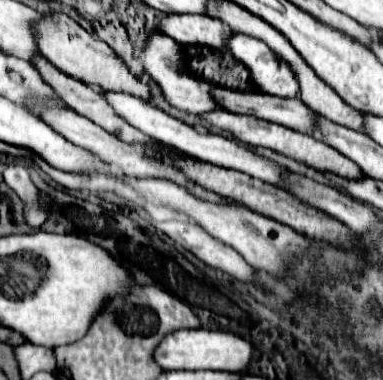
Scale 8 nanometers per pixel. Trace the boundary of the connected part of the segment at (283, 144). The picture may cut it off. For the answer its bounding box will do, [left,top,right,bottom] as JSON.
[202,111,364,181]

